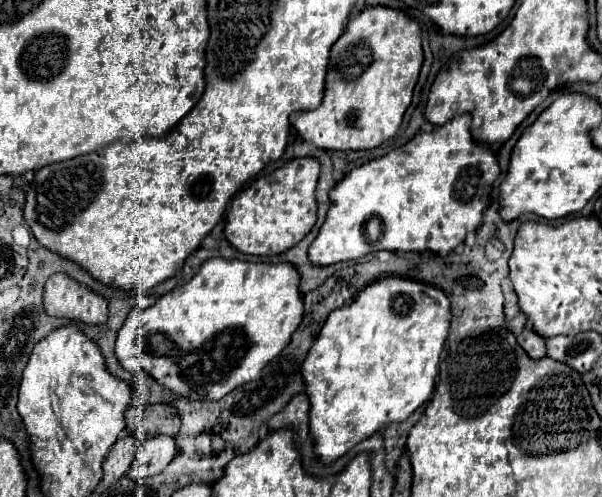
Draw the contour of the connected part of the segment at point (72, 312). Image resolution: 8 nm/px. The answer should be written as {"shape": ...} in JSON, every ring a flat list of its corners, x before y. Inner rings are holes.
{"shape":[[52,274,46,282,44,304,50,314,86,324,104,324,108,320,108,300,68,274]]}

